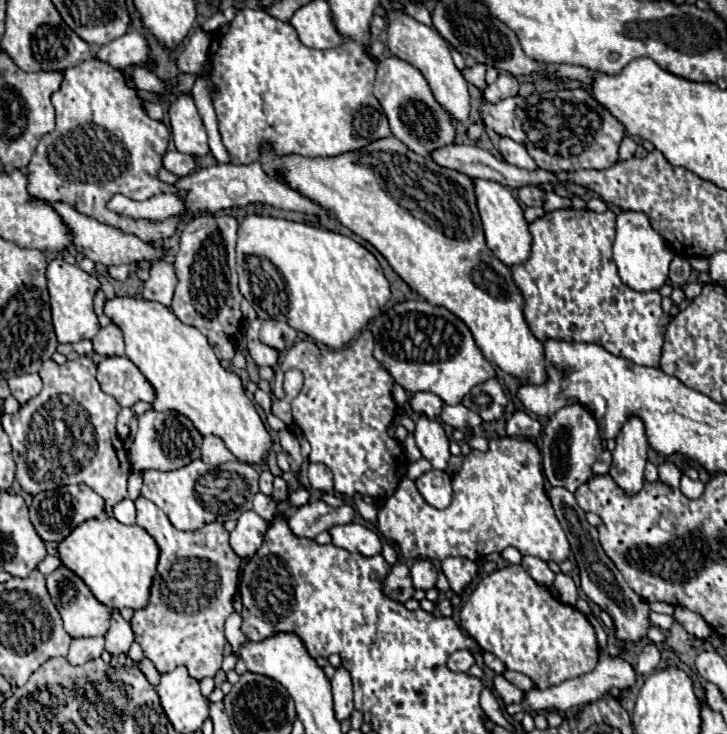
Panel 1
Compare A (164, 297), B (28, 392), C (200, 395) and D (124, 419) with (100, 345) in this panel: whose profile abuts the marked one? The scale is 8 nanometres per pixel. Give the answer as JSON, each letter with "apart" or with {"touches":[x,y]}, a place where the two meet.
{"A":"apart","B":"apart","C":{"touches":[123,335]},"D":"apart"}

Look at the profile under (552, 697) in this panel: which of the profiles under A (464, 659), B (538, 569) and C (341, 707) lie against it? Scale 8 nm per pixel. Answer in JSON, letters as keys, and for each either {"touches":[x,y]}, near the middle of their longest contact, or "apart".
{"A":"apart","B":"apart","C":"apart"}

